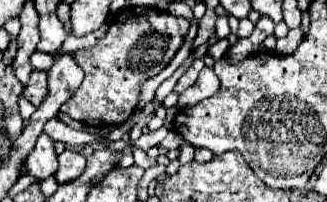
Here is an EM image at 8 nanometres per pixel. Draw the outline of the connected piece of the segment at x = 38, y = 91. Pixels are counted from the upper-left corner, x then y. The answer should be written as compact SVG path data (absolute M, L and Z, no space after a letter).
M34 70L30 74L30 82L24 90L24 98L28 98L34 106L40 106L42 100L46 98L46 94L48 94L48 74Z

